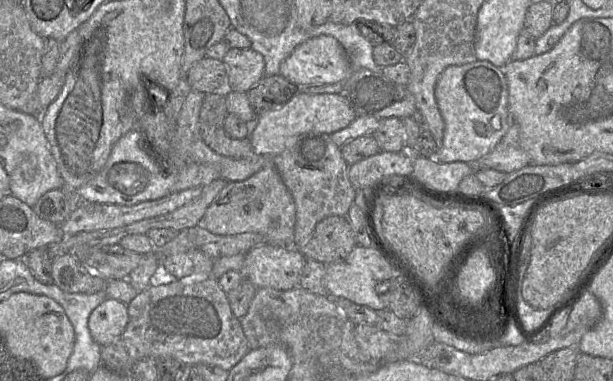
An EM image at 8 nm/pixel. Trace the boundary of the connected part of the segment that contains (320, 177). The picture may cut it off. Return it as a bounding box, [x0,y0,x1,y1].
[269,134,356,248]

